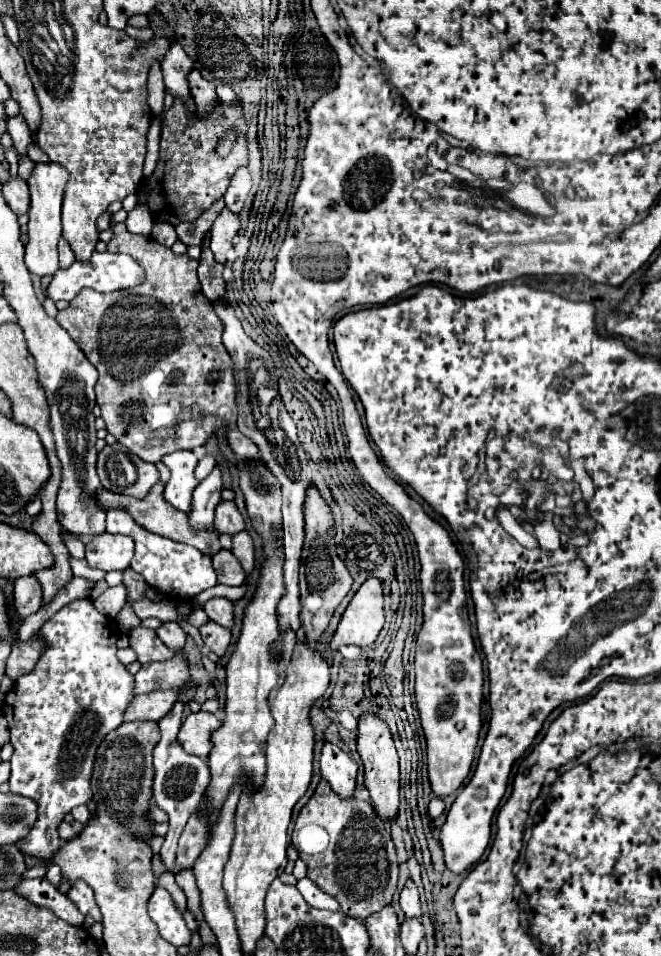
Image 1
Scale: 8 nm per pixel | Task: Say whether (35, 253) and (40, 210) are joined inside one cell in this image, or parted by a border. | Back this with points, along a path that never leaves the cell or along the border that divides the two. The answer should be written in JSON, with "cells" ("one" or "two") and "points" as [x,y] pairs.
{"cells":"one","points":[[39,238]]}

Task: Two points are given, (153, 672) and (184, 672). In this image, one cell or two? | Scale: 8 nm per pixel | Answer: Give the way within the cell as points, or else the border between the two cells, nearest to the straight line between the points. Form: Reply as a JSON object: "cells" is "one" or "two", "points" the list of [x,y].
{"cells":"one","points":[[169,675]]}

